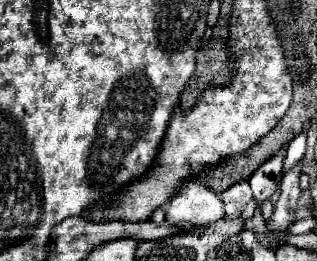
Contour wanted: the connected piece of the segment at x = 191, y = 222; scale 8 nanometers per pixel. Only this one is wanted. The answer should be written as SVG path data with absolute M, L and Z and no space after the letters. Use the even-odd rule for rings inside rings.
M190 182L166 206L166 222L172 226L208 226L222 220L222 200L208 186Z

